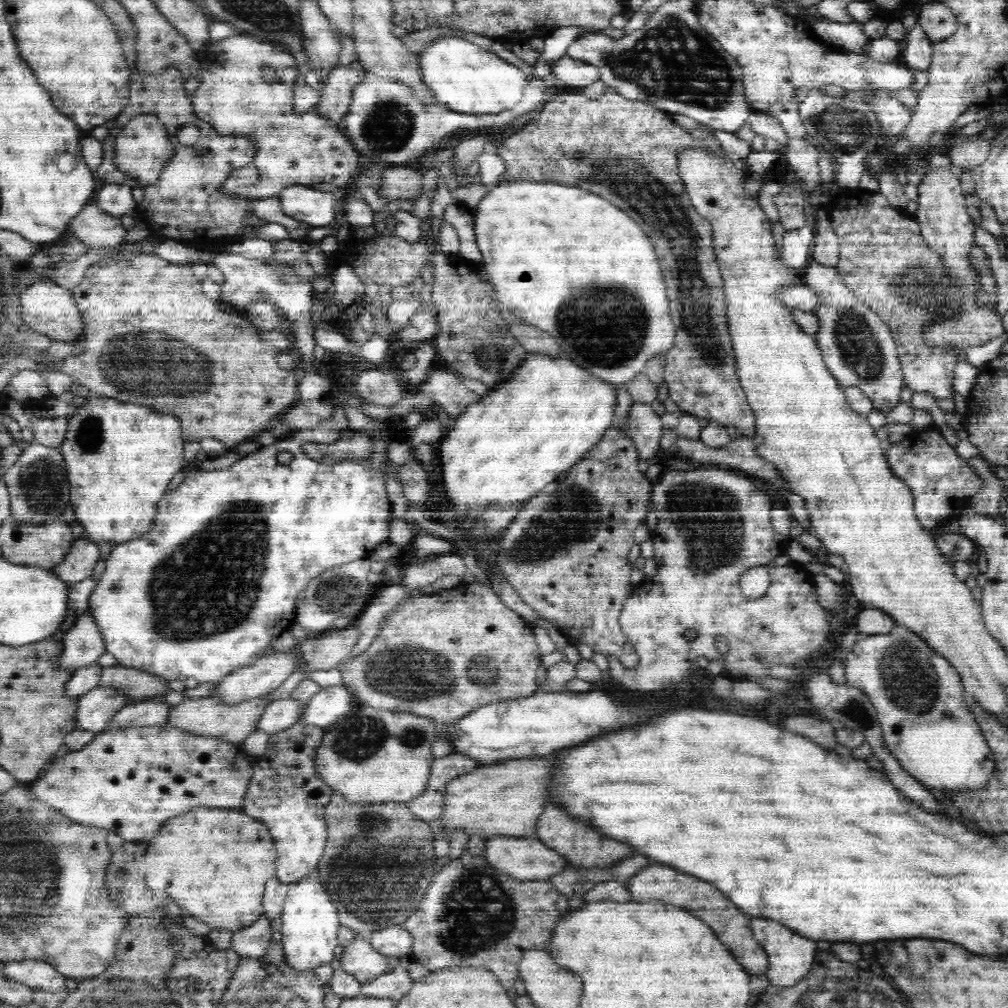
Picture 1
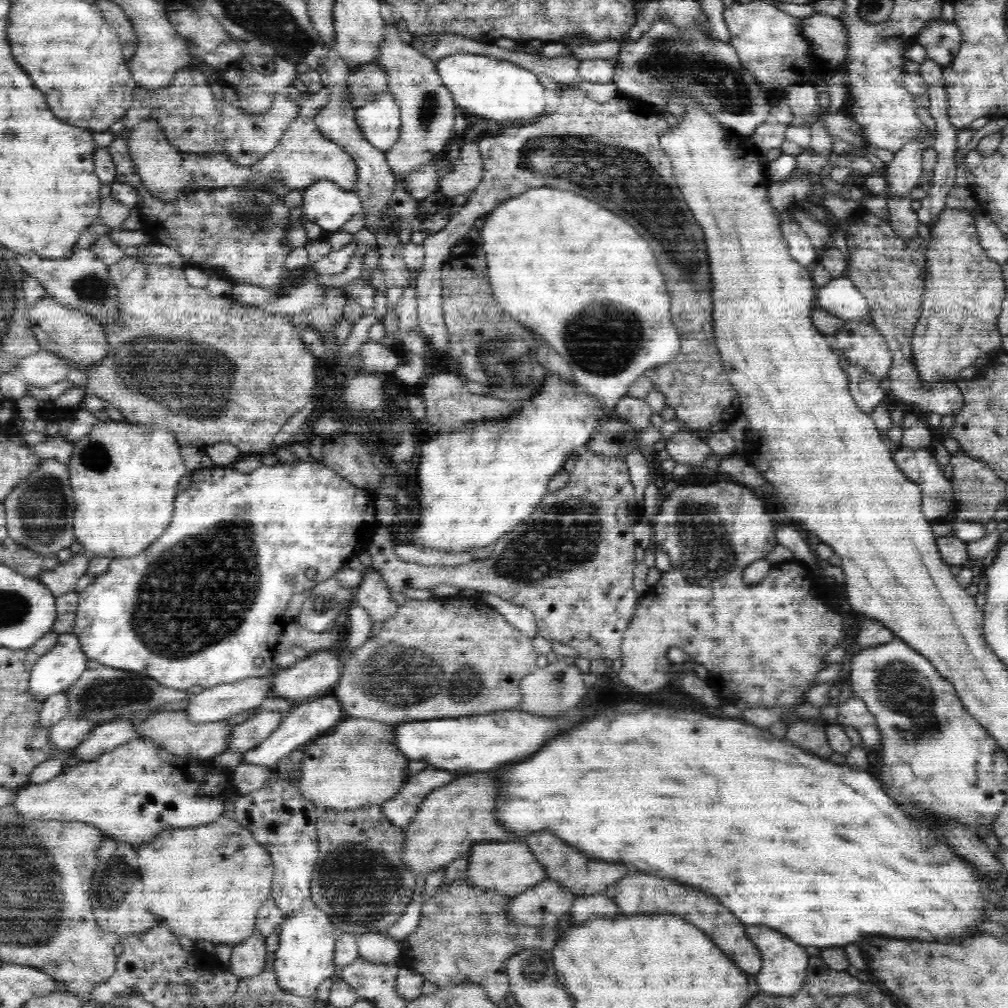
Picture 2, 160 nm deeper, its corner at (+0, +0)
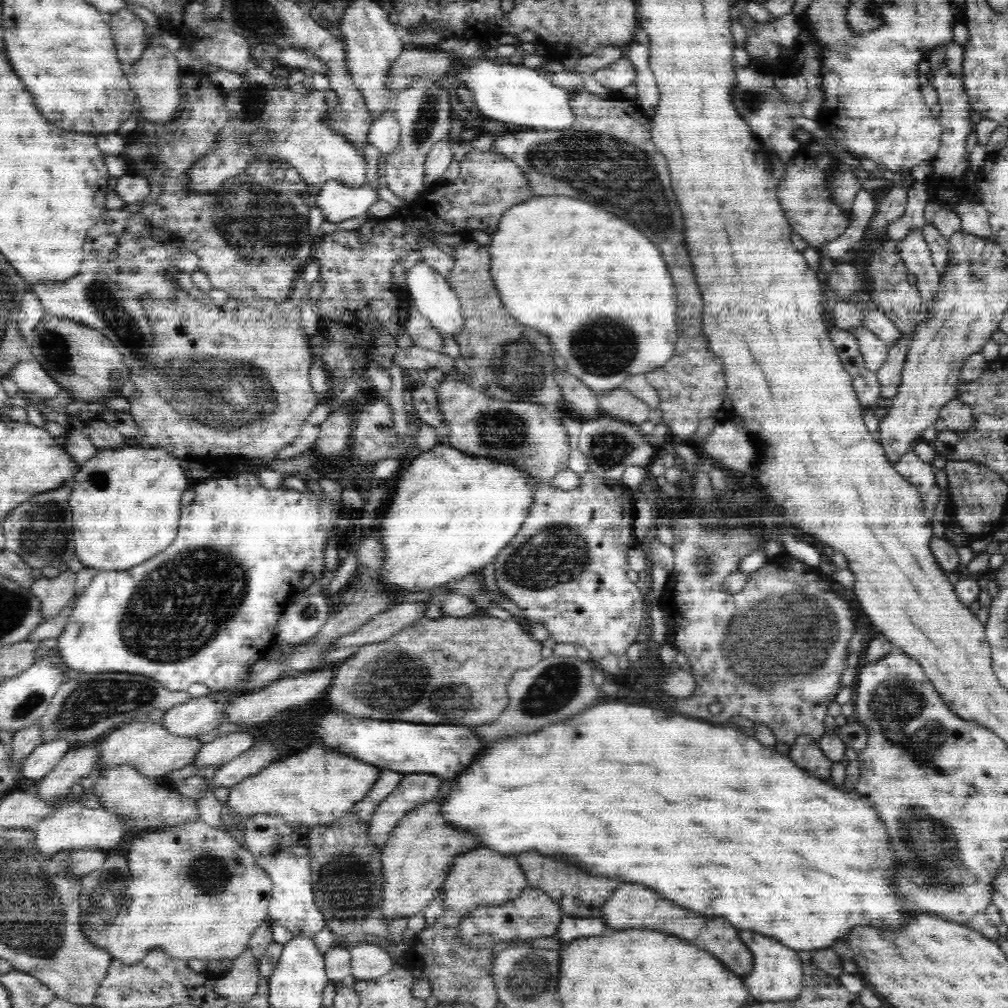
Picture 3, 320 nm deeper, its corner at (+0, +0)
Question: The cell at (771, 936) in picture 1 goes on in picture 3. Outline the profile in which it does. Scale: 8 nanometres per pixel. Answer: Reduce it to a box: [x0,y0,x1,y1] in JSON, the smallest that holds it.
[739,930,804,1003]

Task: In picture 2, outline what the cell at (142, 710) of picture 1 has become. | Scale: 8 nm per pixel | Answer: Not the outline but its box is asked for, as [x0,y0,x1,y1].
[73,718,136,762]

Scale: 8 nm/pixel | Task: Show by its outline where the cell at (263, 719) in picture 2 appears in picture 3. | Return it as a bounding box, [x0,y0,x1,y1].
[191,732,255,767]

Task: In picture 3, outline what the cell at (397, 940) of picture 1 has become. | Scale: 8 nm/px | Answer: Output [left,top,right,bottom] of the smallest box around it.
[351,943,392,980]

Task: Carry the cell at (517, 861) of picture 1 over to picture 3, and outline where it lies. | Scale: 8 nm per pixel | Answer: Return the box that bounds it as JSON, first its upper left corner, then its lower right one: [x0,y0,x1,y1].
[441,848,527,910]

